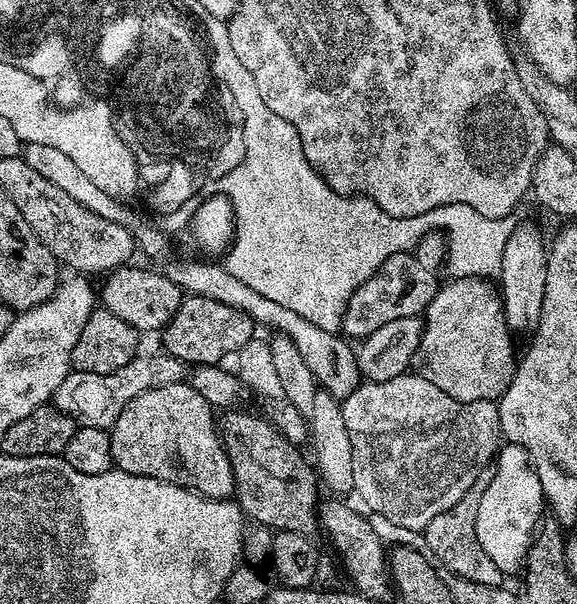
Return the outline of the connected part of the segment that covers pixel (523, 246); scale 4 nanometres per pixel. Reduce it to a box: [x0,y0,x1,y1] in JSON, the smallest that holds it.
[499,225,547,335]

